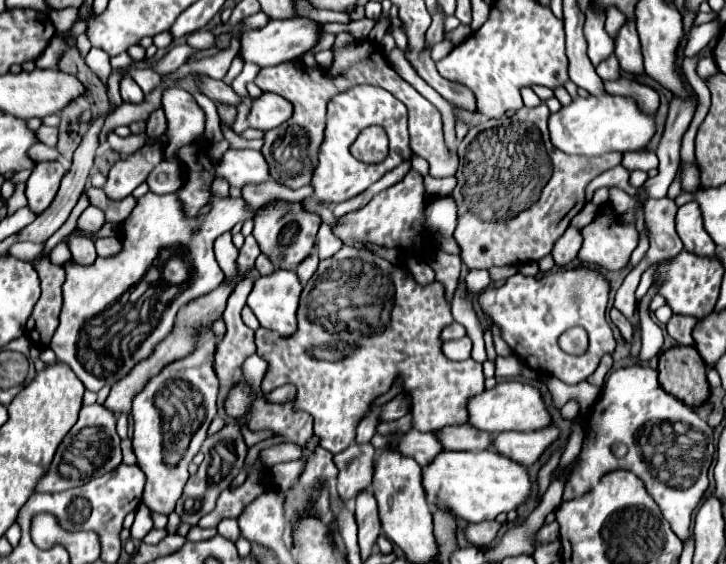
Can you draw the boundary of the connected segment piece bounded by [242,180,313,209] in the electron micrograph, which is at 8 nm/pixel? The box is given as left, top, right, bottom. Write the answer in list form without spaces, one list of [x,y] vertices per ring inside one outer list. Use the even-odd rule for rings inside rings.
[[[273,180],[261,184],[248,184],[242,190],[242,197],[251,209],[257,209],[265,204],[265,202],[275,198],[300,203],[301,200],[312,196],[313,188],[311,186],[304,186],[294,191]]]

